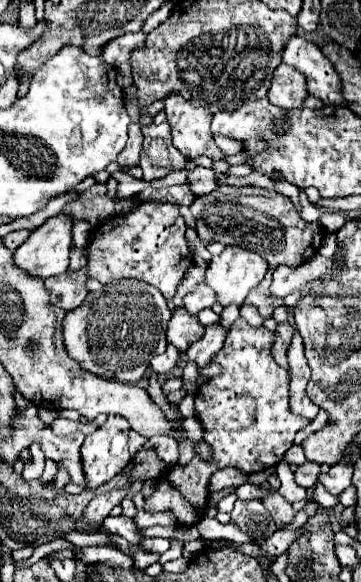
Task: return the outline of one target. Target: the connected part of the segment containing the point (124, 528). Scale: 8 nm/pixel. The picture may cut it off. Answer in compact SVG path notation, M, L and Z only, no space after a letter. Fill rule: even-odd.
M119 515L119 517L109 517L105 519L103 527L113 533L113 535L121 535L125 537L127 541L131 543L139 543L141 541L141 529L137 527L137 523L131 519L131 517L125 517L125 515Z

